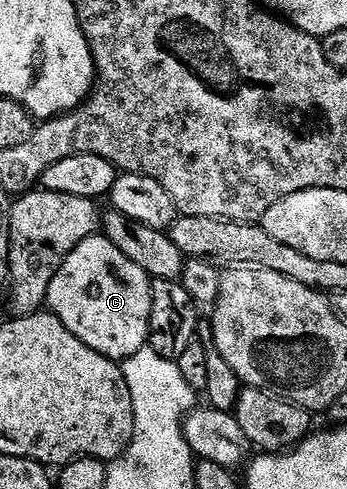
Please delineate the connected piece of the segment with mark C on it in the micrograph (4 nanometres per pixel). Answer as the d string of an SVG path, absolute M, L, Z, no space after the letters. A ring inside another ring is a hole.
M99 233L80 241L60 265L52 285L48 285L46 307L84 345L104 357L124 361L147 346L152 313L152 280L105 234Z

